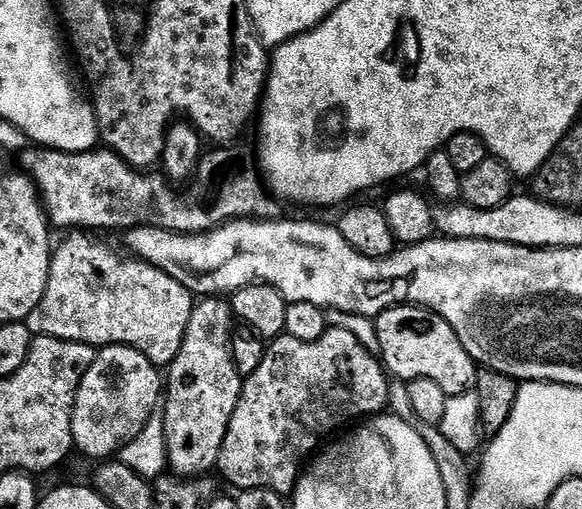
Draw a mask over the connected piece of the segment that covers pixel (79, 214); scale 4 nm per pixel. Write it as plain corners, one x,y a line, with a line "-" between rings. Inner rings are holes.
28,148
19,158
25,166
21,167
42,195
44,213
48,215
49,223
53,227
61,226
64,232
73,228
84,232
127,232
136,226
157,226
177,234
202,234
205,230
216,229
212,222
217,226
225,223
216,218
216,202
222,200
218,192
196,196
196,206
180,206
177,191
172,191
173,187
159,173
138,172
137,167
107,148
83,150
77,154
65,150
-
200,206
204,206
204,210
200,210

